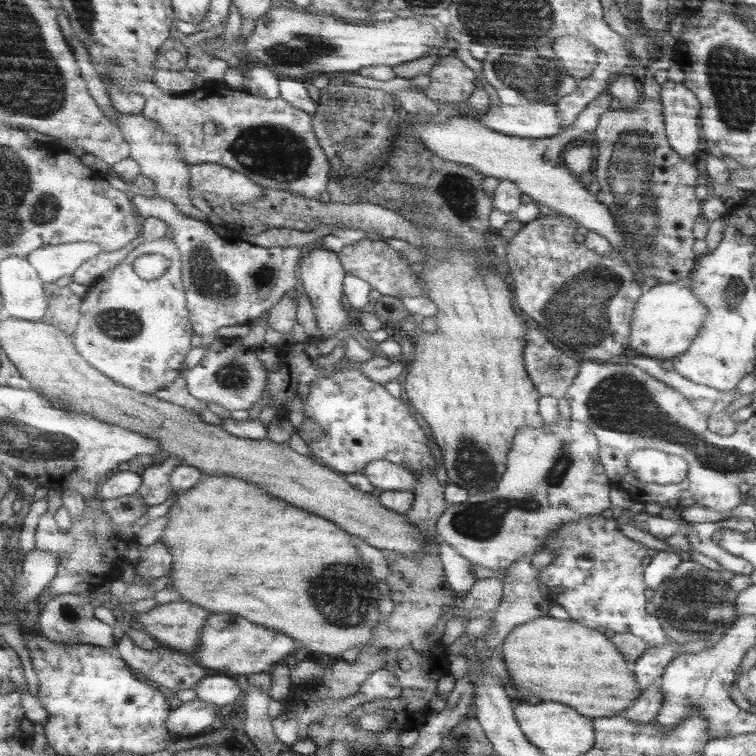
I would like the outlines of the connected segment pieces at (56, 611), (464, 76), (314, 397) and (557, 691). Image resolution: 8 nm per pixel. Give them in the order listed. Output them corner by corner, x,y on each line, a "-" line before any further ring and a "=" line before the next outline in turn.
63,594
51,602
47,602
47,606
43,608
39,622
35,624
37,630
47,636
53,642
61,642
61,644
91,644
91,646
99,646
99,648
107,648
107,650
115,650
115,636
109,624
101,622
95,618
93,614
93,596
75,596
75,594
=
451,50
439,56
439,62
429,76
431,86
427,88
427,98
439,106
467,100
477,88
477,74
465,66
=
347,360
347,368
311,384
311,394
305,400
305,416
319,422
325,430
325,438
309,446
317,462
345,476
365,474
365,468
375,460
389,460
409,468
413,474
433,468
437,462
429,446
429,436
417,424
407,400
391,396
385,386
369,380
357,368
359,364
=
547,616
521,624
507,636
501,650
513,688
519,694
565,702
593,720
623,714
643,694
633,672
635,664
627,662
615,642
607,638
603,630
595,630
573,620
565,622

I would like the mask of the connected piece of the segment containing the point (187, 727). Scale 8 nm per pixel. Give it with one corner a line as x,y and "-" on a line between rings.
193,700
187,704
181,704
177,710
173,710
167,718
167,730
177,736
197,736
201,732
207,732
207,728
219,726
217,722
217,706
209,706
207,702

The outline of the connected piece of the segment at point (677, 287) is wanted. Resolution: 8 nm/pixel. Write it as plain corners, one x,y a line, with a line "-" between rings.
689,274
687,278
657,284
645,292
645,296
639,302
641,308
637,310
637,330
631,338
633,354
661,362
661,360
673,360
679,354
685,354
689,346
693,346
693,342
701,334
701,328
709,320
709,308
705,308
693,284
695,274

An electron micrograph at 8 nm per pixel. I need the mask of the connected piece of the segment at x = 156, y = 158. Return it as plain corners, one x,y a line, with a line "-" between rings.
111,104
113,108
113,122
117,126
121,126
121,130
125,132
125,140
131,146
131,158
139,164
141,174
151,178
155,182
155,190
159,196
163,198
171,198
173,202
177,202
177,206
185,212
191,214
193,218
201,218
207,222
209,214
203,214
201,210
197,210
191,202
191,192
193,192
193,174
191,174
191,164
189,160
185,160
185,154
181,150
181,144
177,142
175,134
169,134
169,130
165,130
165,126
157,126
157,122
145,118
143,114
121,114
117,112
117,108

